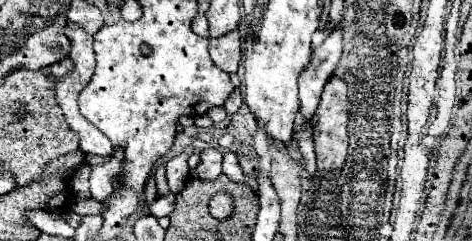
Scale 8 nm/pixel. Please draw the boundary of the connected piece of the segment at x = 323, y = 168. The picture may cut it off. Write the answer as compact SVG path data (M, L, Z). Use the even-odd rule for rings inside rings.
M332 77L324 91L322 91L322 101L318 105L316 115L312 117L312 127L314 127L314 149L318 157L318 173L324 175L328 171L342 169L346 159L348 159L348 97L346 97L346 83L338 77Z

